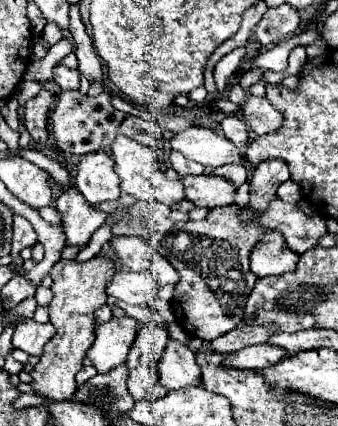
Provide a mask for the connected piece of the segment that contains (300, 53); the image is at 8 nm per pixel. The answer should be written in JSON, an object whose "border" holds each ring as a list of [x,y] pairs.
{"border":[[[295,46],[289,54],[287,70],[281,74],[281,79],[289,76],[299,76],[299,74],[301,74],[301,70],[303,70],[305,60],[307,60],[305,46]]]}

